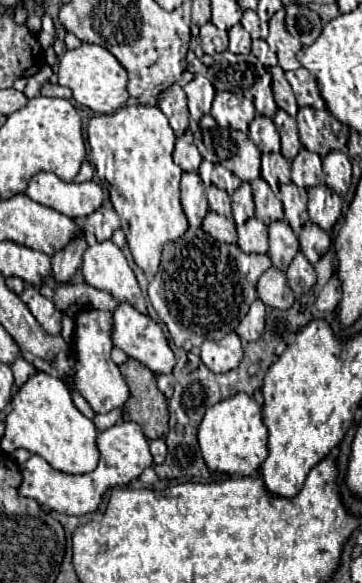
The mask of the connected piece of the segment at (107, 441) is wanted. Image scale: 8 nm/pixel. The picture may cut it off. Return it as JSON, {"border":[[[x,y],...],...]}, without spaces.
{"border":[[[118,421],[110,429],[98,433],[98,449],[100,449],[98,467],[92,473],[82,475],[56,471],[40,455],[32,455],[24,465],[20,465],[20,471],[24,477],[20,493],[24,497],[34,497],[40,505],[50,507],[52,511],[58,511],[64,515],[86,515],[100,507],[104,493],[110,487],[128,485],[146,467],[150,467],[154,463],[150,449],[148,449],[148,439],[144,437],[140,425],[134,421]]]}

